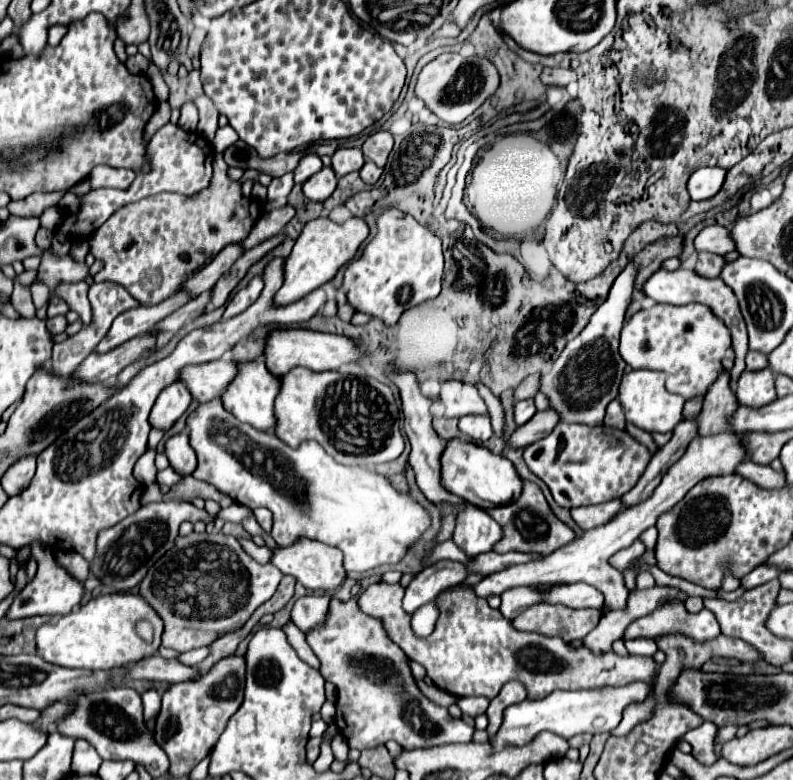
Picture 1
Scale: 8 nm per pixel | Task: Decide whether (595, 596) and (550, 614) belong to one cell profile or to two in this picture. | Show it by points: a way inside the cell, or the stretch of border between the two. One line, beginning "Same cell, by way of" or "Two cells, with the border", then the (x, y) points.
Two cells, with the border (542, 602), (547, 602), (550, 604), (563, 604), (567, 607), (572, 607), (573, 609), (604, 609)

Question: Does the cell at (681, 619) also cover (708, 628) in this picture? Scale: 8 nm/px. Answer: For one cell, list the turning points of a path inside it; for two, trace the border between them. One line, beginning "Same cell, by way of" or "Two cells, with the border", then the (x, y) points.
Same cell, by way of (706, 635)

